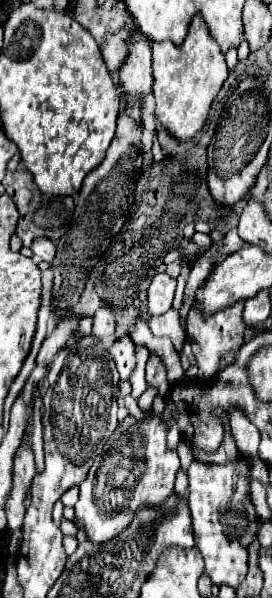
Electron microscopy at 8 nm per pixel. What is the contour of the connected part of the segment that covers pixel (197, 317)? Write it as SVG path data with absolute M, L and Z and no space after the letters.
M236 301L234 305L204 317L202 309L198 303L192 305L190 313L188 313L188 329L186 329L186 339L192 345L192 353L196 357L198 363L198 375L200 377L214 377L214 373L218 371L218 361L220 355L226 351L234 351L238 353L238 349L244 343L244 319L242 319L242 309L244 309L244 301Z

